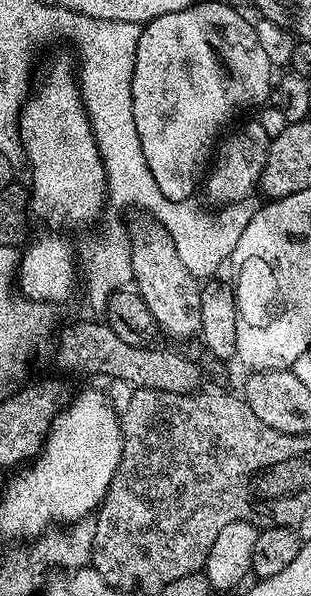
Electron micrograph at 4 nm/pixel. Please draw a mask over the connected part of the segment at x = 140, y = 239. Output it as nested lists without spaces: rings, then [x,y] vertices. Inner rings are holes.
[[[143,219],[137,226],[134,227],[133,231],[131,229],[131,237],[133,233],[133,250],[129,253],[129,258],[127,258],[128,264],[132,266],[133,269],[133,280],[135,282],[136,292],[141,294],[141,298],[147,303],[147,307],[151,307],[151,315],[159,326],[160,332],[162,334],[166,333],[169,337],[174,337],[177,341],[185,341],[188,337],[196,338],[200,334],[201,328],[199,327],[199,295],[201,294],[201,285],[196,277],[193,277],[187,268],[183,265],[183,260],[179,259],[179,255],[176,253],[175,243],[172,242],[172,237],[165,230],[160,223],[152,219]]]

